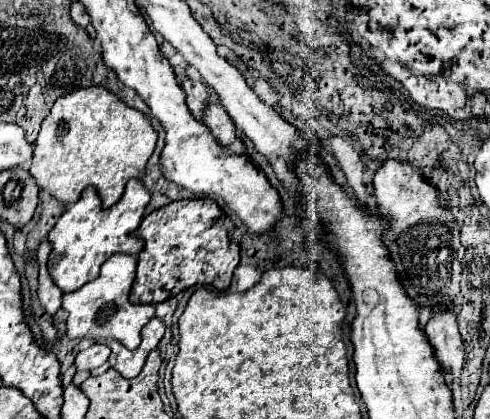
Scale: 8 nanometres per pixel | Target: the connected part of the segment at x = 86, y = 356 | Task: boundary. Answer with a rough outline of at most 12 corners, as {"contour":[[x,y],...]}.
{"contour":[[101,343],[77,353],[75,369],[97,369],[107,361]]}

